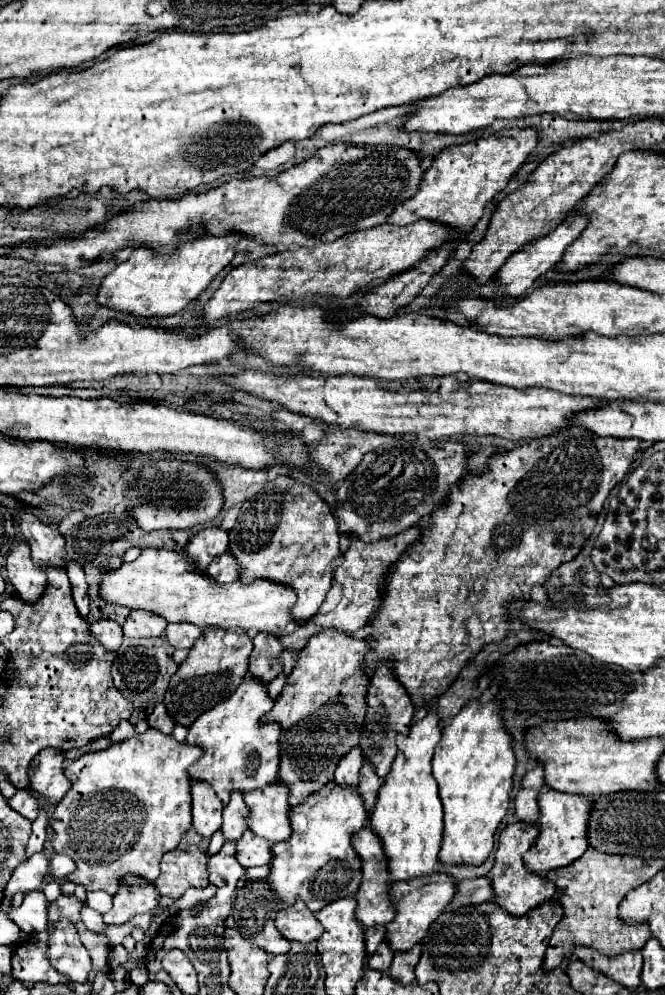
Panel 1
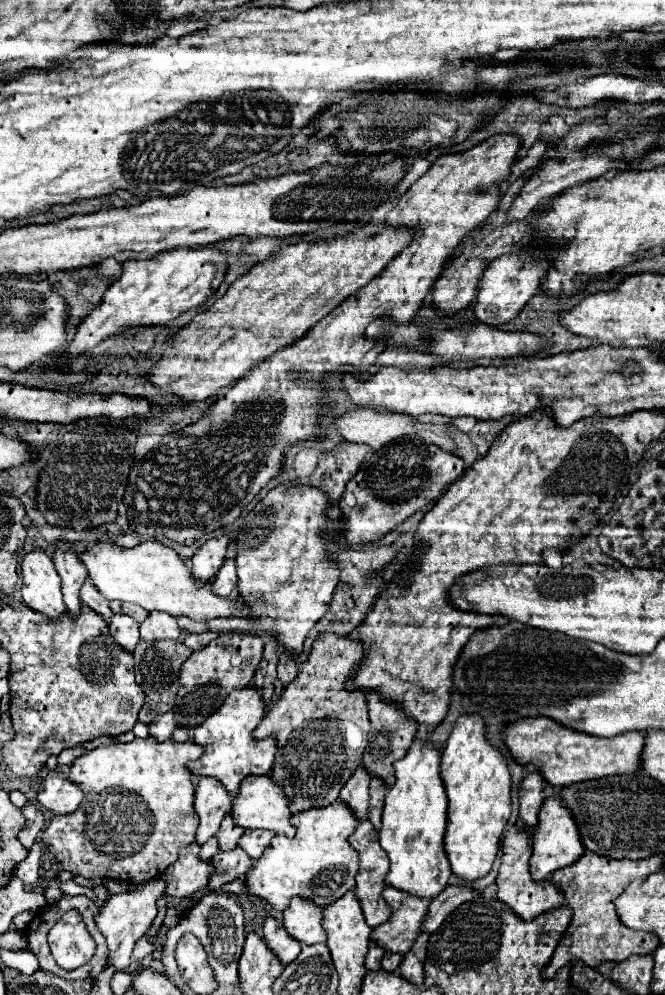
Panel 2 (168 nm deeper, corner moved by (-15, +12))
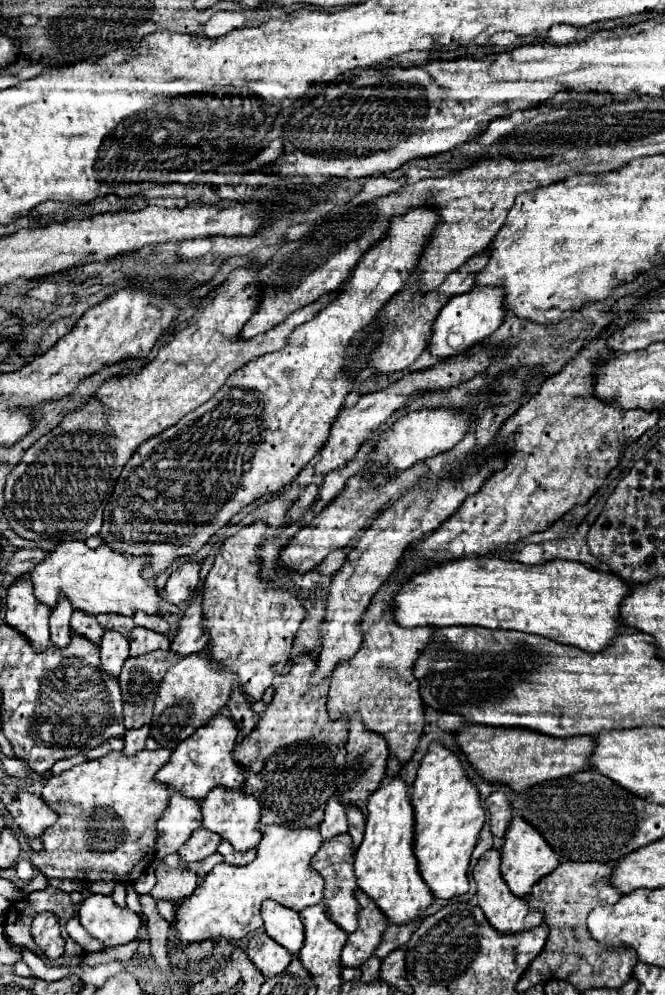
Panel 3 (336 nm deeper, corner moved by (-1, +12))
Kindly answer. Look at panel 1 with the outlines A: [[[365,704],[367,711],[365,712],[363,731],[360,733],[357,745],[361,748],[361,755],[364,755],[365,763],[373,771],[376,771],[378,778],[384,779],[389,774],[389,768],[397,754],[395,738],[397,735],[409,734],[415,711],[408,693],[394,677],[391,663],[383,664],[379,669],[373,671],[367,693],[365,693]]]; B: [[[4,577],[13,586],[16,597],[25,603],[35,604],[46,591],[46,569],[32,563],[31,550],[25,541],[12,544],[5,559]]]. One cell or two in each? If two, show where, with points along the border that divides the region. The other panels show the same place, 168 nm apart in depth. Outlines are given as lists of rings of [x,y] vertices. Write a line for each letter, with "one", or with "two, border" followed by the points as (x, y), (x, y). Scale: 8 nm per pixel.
A: one
B: one

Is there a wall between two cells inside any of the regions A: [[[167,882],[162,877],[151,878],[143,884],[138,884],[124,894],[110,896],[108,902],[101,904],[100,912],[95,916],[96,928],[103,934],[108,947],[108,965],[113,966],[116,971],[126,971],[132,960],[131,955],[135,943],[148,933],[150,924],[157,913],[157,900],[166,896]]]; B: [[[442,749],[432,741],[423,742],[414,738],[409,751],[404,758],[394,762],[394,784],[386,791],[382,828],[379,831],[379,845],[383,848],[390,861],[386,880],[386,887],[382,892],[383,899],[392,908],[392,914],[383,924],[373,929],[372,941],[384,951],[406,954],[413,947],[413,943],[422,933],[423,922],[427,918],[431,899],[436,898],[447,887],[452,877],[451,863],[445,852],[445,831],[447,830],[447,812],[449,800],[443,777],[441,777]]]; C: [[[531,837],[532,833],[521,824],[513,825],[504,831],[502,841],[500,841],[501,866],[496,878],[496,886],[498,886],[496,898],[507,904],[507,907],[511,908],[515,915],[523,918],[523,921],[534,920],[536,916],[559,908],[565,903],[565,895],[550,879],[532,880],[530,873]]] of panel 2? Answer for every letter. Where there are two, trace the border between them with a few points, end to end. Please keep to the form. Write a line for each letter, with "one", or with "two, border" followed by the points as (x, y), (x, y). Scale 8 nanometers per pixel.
A: one
B: two, border (386, 885), (405, 890), (421, 898), (430, 899)
C: one

